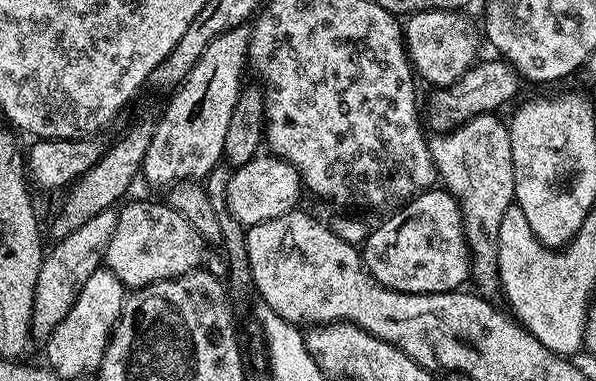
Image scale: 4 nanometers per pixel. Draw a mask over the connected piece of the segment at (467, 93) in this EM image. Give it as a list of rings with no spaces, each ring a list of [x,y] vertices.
[[[501,56],[494,57],[494,62],[478,61],[470,65],[469,70],[458,82],[450,81],[444,88],[432,91],[433,99],[429,102],[429,122],[437,132],[447,132],[476,114],[492,114],[500,111],[504,102],[509,102],[517,94],[519,75],[512,64]]]

